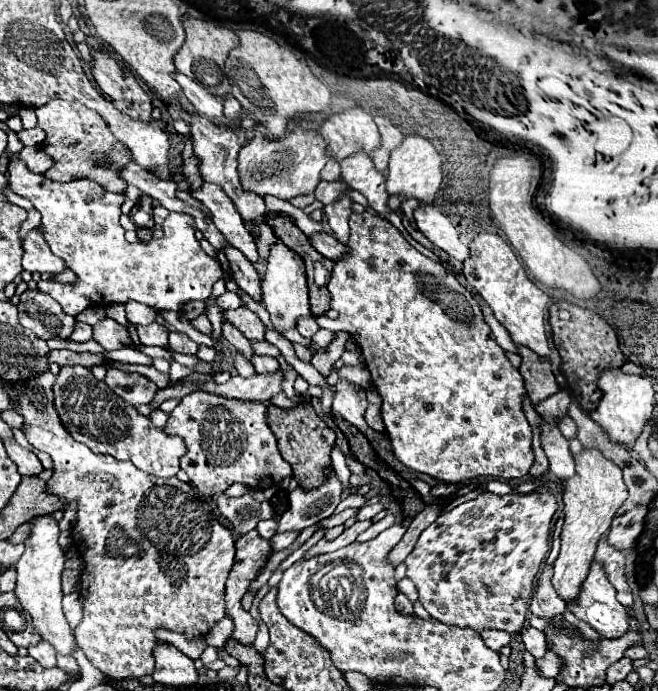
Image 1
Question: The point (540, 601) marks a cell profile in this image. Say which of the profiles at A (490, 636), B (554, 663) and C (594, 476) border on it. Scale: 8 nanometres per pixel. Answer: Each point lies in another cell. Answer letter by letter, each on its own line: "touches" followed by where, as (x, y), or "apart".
A: apart
B: apart
C: touches (555, 589)

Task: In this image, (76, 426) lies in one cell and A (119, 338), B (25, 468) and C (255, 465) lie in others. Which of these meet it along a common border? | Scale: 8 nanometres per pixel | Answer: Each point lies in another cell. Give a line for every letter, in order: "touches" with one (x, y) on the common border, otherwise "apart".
A: apart
B: apart
C: touches (183, 442)

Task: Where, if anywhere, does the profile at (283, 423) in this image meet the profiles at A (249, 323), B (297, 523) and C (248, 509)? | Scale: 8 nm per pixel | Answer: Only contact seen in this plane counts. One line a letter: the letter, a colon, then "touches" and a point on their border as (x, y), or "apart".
A: apart
B: touches (315, 487)
C: apart

